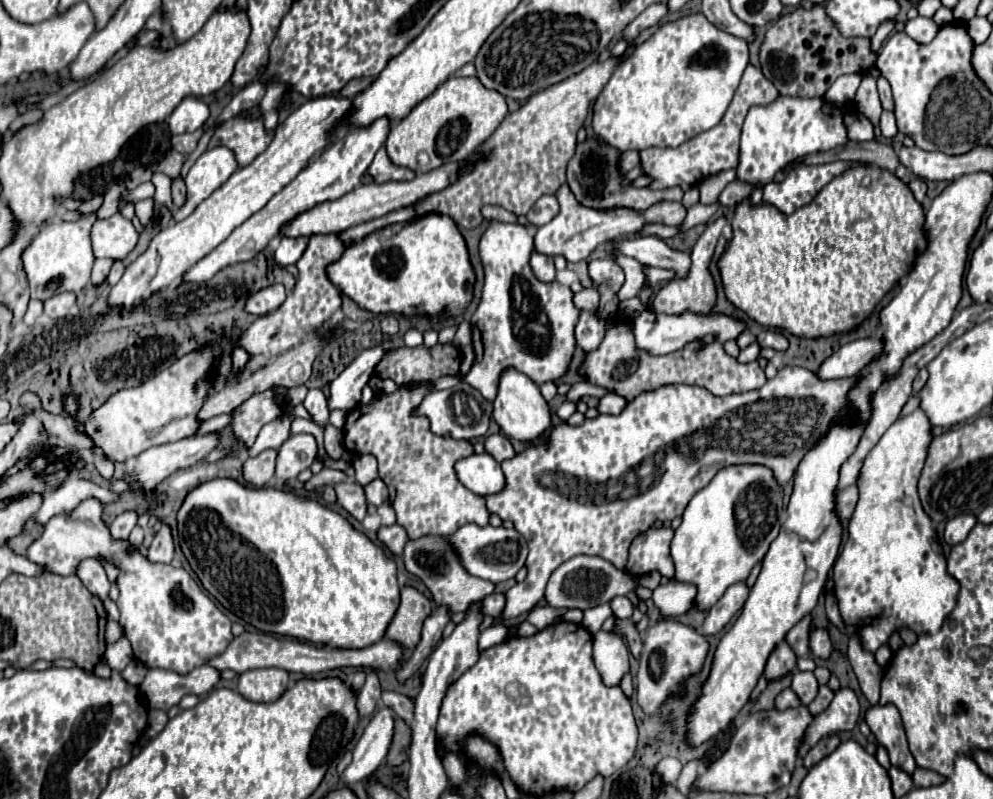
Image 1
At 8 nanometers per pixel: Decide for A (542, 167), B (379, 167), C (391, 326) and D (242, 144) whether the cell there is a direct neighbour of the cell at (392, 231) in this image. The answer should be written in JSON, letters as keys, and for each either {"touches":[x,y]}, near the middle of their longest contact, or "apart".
{"A":{"touches":[441,213]},"B":"apart","C":{"touches":[389,313]},"D":"apart"}

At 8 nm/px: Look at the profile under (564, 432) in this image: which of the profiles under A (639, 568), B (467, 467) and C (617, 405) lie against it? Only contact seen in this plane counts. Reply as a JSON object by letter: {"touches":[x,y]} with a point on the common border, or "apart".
{"A":{"touches":[630,544]},"B":{"touches":[504,482]},"C":{"touches":[613,414]}}

